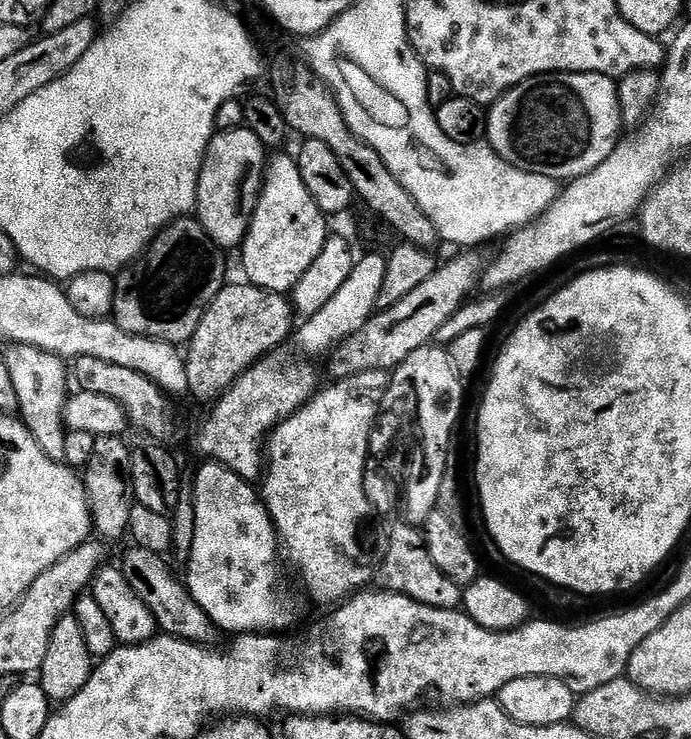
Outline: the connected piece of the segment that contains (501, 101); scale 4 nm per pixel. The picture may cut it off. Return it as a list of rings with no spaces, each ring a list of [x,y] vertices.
[[[562,72],[527,80],[502,93],[487,112],[488,147],[510,167],[557,182],[577,180],[602,166],[622,136],[617,85],[593,72]]]

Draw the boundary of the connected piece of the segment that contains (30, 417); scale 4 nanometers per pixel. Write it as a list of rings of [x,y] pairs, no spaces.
[[[13,344],[5,349],[2,362],[8,367],[8,384],[16,396],[19,415],[42,454],[56,464],[64,464],[64,451],[68,441],[64,406],[70,395],[70,372],[68,368],[64,369],[65,361],[54,354],[43,352],[40,348],[31,348],[25,344]]]

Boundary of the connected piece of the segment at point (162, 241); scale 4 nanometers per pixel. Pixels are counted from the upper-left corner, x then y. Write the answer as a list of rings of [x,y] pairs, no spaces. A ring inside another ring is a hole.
[[[195,219],[173,220],[153,238],[143,256],[133,260],[115,277],[114,323],[131,336],[145,336],[173,346],[184,346],[192,341],[204,311],[220,293],[220,279],[224,276],[207,247],[204,230]]]

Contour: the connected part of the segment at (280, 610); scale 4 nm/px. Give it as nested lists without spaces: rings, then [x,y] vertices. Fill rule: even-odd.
[[[204,462],[194,472],[194,542],[192,553],[186,563],[188,593],[202,606],[202,610],[210,617],[221,633],[231,634],[276,634],[292,620],[292,612],[288,609],[288,600],[280,589],[280,568],[276,565],[278,556],[278,537],[276,528],[264,501],[252,489],[249,481],[243,480],[236,472],[232,472],[225,464]]]

